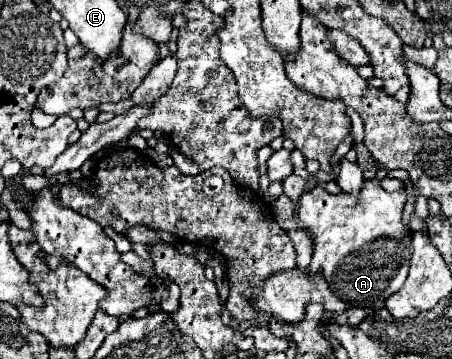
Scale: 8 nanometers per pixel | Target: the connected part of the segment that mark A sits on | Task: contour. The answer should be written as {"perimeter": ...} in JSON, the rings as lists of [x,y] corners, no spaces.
{"perimeter":[[[377,177],[365,179],[359,197],[351,197],[347,193],[331,195],[323,187],[315,185],[313,189],[307,189],[299,199],[299,225],[309,231],[315,241],[309,269],[311,273],[321,271],[327,283],[333,281],[335,273],[333,293],[343,303],[351,307],[377,309],[405,283],[409,259],[413,253],[411,231],[403,223],[405,203],[405,189],[387,193]]]}

